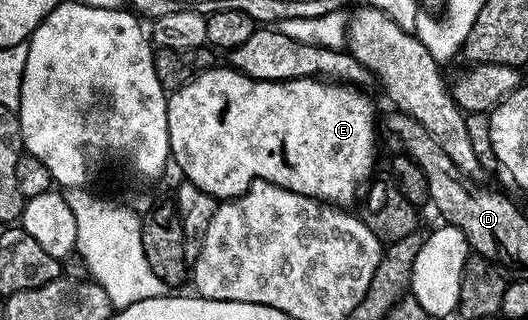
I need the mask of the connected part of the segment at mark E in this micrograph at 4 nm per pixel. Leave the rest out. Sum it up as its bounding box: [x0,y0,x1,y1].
[166,66,378,206]

